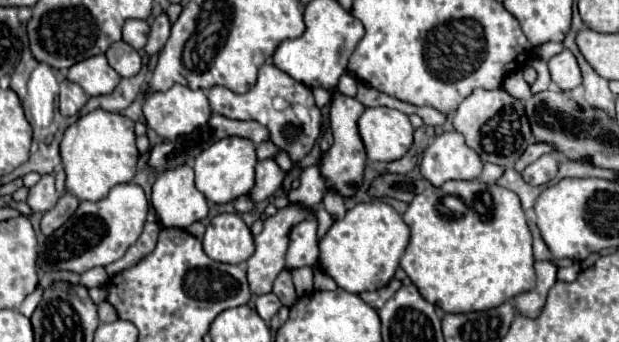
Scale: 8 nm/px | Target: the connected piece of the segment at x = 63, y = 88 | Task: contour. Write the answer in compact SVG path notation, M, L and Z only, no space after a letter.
M73 81L59 83L59 113L61 115L75 115L87 103L85 91Z

